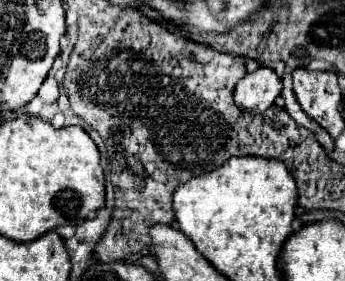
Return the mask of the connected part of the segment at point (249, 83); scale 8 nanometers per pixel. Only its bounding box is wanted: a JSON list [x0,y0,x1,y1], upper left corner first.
[234,67,282,113]

